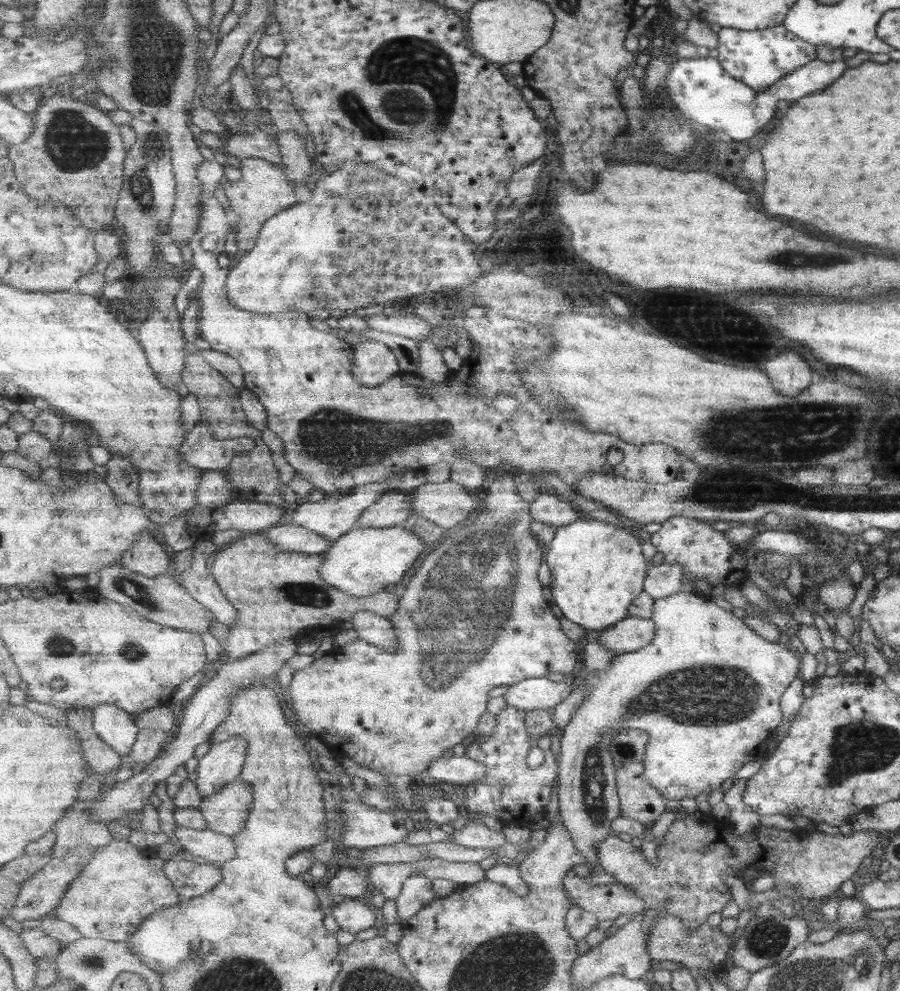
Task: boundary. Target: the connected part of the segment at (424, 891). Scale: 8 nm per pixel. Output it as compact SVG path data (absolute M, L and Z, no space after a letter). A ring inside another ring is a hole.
M412 874L407 880L402 896L397 899L400 924L413 919L424 907L439 896L433 880L422 874Z

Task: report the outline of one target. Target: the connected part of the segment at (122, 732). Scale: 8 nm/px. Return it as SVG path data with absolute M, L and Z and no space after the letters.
M102 704L93 712L101 738L124 759L130 757L141 733L140 726L136 724L139 714L132 714L114 704Z

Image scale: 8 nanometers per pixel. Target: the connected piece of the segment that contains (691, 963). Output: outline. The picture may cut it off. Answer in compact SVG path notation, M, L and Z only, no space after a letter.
M663 913L651 928L649 949L653 960L678 962L693 972L700 969L712 969L722 962L730 952L730 940L718 927L707 922L702 927L693 929L684 920L672 913Z

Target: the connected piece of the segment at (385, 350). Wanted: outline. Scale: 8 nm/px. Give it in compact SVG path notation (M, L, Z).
M368 341L358 344L355 347L355 352L355 375L362 384L374 388L382 387L385 386L388 381L394 380L396 375L404 373L396 353L384 342Z

